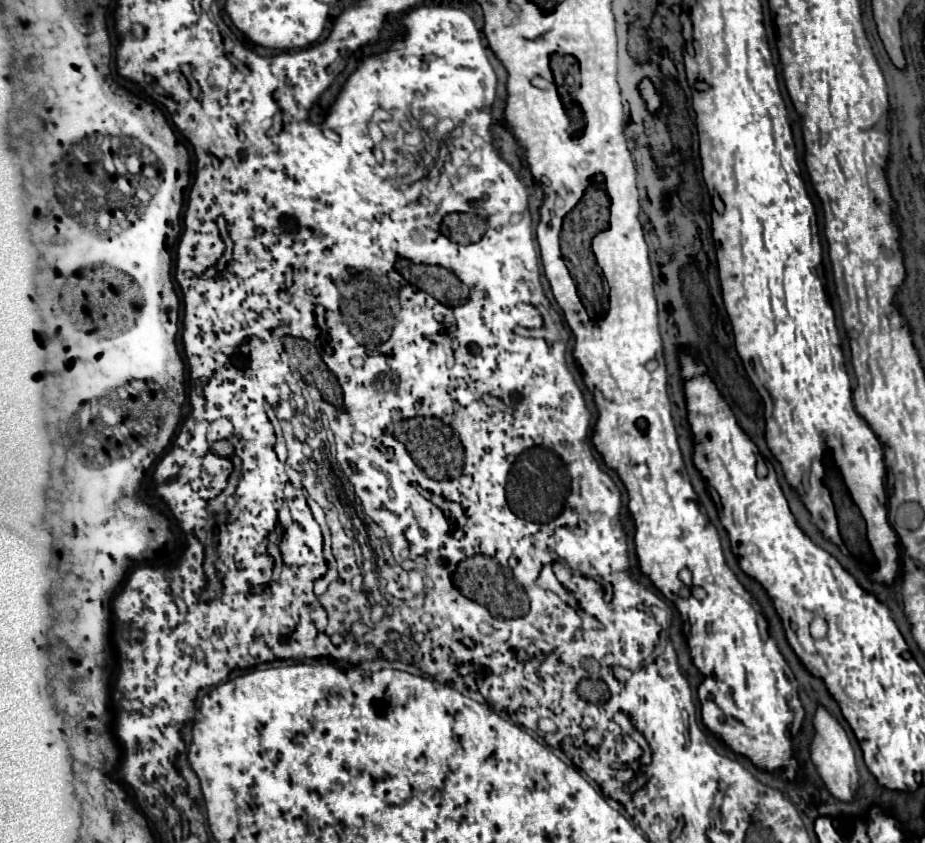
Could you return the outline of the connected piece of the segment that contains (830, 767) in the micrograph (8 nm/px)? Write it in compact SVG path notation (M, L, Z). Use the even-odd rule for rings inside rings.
M824 706L816 708L812 724L814 724L814 734L812 734L812 740L810 740L812 762L816 764L820 778L824 780L826 788L834 794L834 798L850 802L856 794L856 788L858 788L858 770L856 770L854 750L850 746L848 734L842 728L842 724L834 718L834 714L830 710L826 710Z

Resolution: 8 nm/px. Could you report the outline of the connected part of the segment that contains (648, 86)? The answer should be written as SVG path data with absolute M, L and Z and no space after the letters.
M642 78L640 84L638 84L638 92L644 100L644 106L650 114L658 114L662 110L662 94L654 88L652 80L650 78Z

